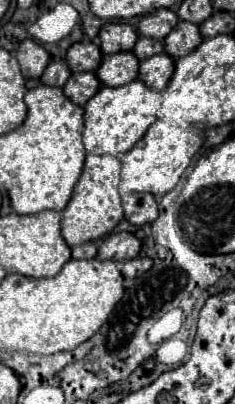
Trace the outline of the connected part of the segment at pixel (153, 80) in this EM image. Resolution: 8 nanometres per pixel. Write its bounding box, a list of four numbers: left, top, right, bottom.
[139,52,175,92]

